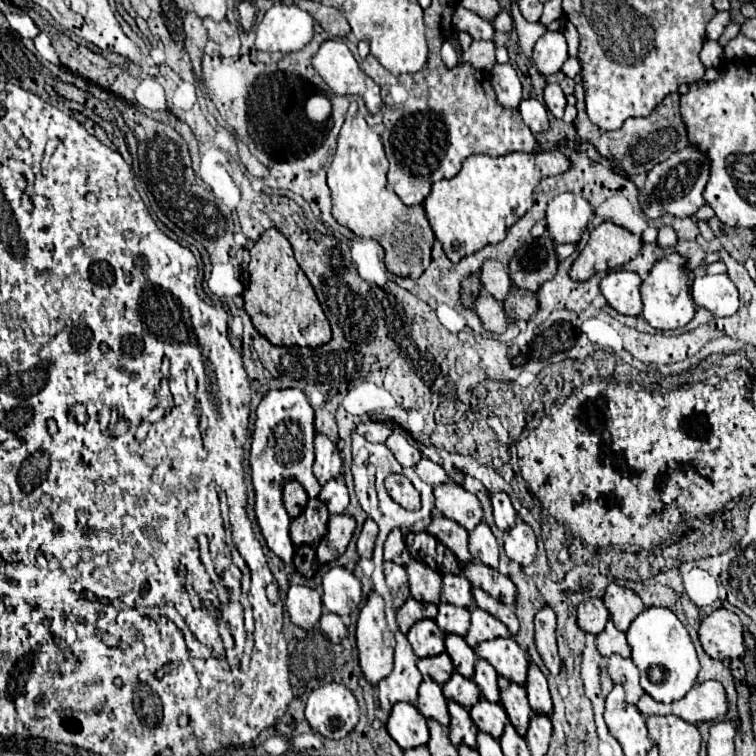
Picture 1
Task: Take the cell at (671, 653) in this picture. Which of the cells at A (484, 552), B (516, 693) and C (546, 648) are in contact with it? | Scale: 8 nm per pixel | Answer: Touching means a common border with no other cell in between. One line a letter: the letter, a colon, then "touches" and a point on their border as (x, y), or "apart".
A: apart
B: apart
C: apart

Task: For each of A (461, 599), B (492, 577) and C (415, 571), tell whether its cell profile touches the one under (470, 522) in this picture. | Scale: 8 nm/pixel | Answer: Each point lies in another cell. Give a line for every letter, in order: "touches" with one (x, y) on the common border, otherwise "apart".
A: apart
B: apart
C: apart

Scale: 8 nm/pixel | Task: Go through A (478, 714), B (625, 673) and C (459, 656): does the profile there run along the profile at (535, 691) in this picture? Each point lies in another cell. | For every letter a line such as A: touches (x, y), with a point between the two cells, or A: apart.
A: apart
B: apart
C: apart

